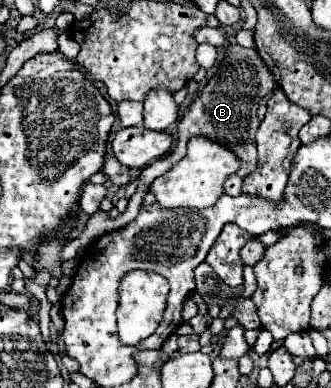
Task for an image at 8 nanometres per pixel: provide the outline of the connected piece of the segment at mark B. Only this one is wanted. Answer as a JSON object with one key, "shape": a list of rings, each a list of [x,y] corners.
{"shape":[[[230,44],[230,48],[226,50],[226,56],[220,64],[220,72],[214,74],[214,78],[210,78],[210,82],[206,84],[206,88],[202,92],[198,92],[190,106],[186,108],[180,124],[178,124],[178,142],[176,146],[172,148],[172,152],[156,162],[152,162],[152,166],[148,166],[146,170],[142,170],[140,174],[140,184],[138,184],[138,190],[136,194],[128,200],[128,210],[124,214],[120,214],[118,218],[114,220],[104,220],[104,212],[102,210],[96,210],[84,232],[72,240],[68,246],[64,246],[64,260],[70,260],[74,258],[74,254],[80,250],[80,248],[86,248],[90,246],[92,242],[96,242],[104,232],[110,232],[110,230],[118,230],[126,224],[130,224],[138,212],[140,212],[140,204],[142,204],[142,198],[144,194],[148,192],[150,184],[154,182],[154,178],[158,178],[158,174],[164,174],[164,168],[168,164],[176,164],[184,154],[186,154],[186,144],[192,136],[200,134],[200,136],[206,136],[210,140],[216,140],[220,146],[232,150],[238,160],[240,160],[240,170],[238,174],[244,178],[248,176],[254,168],[256,168],[256,130],[258,130],[258,106],[260,106],[260,100],[270,92],[278,88],[276,80],[272,78],[272,72],[270,68],[260,60],[260,54],[256,52],[256,48],[242,48],[240,44]]]}

